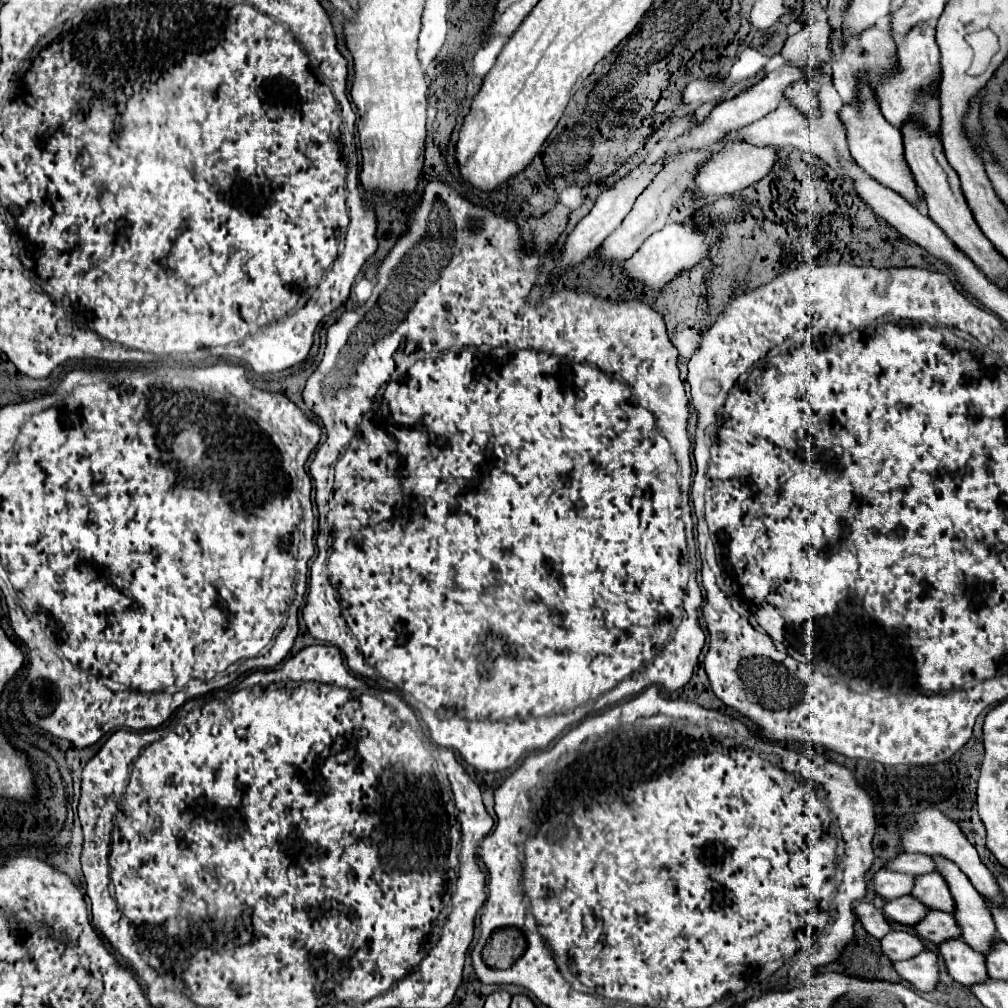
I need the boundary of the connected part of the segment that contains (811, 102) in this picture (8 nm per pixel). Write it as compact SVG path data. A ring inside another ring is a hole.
M810 78L808 80L798 80L798 84L792 84L788 86L788 92L786 92L786 98L790 104L798 106L800 110L806 112L806 116L816 116L818 112L818 96L812 92L812 86L810 86Z

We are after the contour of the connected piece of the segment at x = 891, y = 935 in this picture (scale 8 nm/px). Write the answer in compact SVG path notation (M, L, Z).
M890 930L882 940L880 940L882 952L892 960L906 960L916 956L918 952L924 950L924 944L918 936L906 932L906 930Z

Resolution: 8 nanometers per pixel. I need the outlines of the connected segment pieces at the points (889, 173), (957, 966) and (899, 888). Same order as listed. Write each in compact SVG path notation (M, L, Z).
M860 76L860 82L862 82L862 84L860 84L860 94L862 94L862 102L864 102L862 110L852 108L852 106L846 106L846 104L840 108L840 118L844 120L844 124L846 124L846 128L848 128L850 154L852 154L852 158L856 160L856 164L858 164L862 170L866 170L876 182L880 182L882 186L886 186L886 188L898 192L898 194L900 194L904 200L908 200L912 206L920 208L920 206L924 204L924 198L922 198L922 192L920 192L920 188L916 186L916 182L914 182L914 178L912 178L912 172L910 172L910 168L908 168L908 162L906 162L906 158L904 158L902 132L896 132L896 128L892 128L892 126L884 120L884 116L882 116L878 104L874 102L872 92L862 92L862 90L866 90L866 86L868 86L868 78L866 78L866 76Z
M952 938L938 944L938 954L944 958L948 974L964 986L972 986L988 978L984 972L984 954L972 950L964 940Z
M878 870L872 876L872 886L874 892L884 898L898 898L898 896L906 896L912 890L912 880L914 876L910 874L900 874L900 872L890 872L890 870Z

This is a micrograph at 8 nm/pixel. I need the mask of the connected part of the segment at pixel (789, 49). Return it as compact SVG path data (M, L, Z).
M812 20L802 30L790 36L782 48L782 56L788 64L796 64L808 72L816 72L816 64L828 60L828 42L832 26L828 20Z

